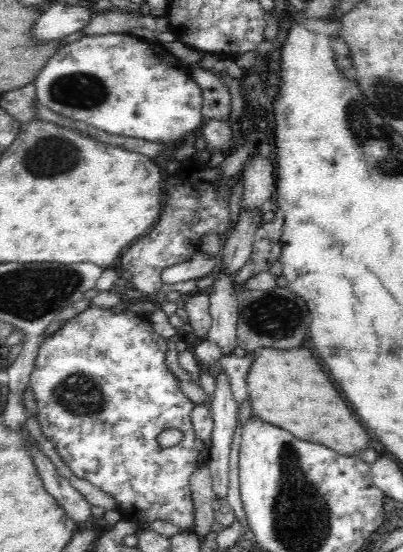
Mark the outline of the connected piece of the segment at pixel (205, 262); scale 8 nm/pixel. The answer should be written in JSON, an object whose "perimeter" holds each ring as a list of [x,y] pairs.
{"perimeter":[[[200,250],[190,260],[171,265],[161,271],[162,283],[178,283],[188,279],[206,277],[216,267],[216,258]]]}

